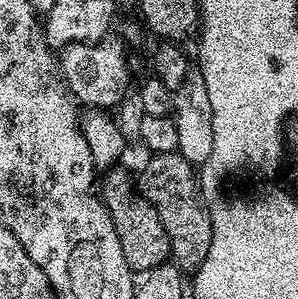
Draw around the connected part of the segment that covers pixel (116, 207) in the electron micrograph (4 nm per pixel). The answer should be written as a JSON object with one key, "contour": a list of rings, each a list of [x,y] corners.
{"contour":[[[117,166],[114,170],[106,169],[103,176],[105,179],[99,182],[99,197],[111,216],[111,224],[115,224],[115,236],[119,236],[123,260],[127,260],[130,270],[148,272],[165,264],[170,257],[169,237],[163,228],[163,220],[159,220],[159,212],[155,212],[153,205],[137,189],[134,175]]]}

